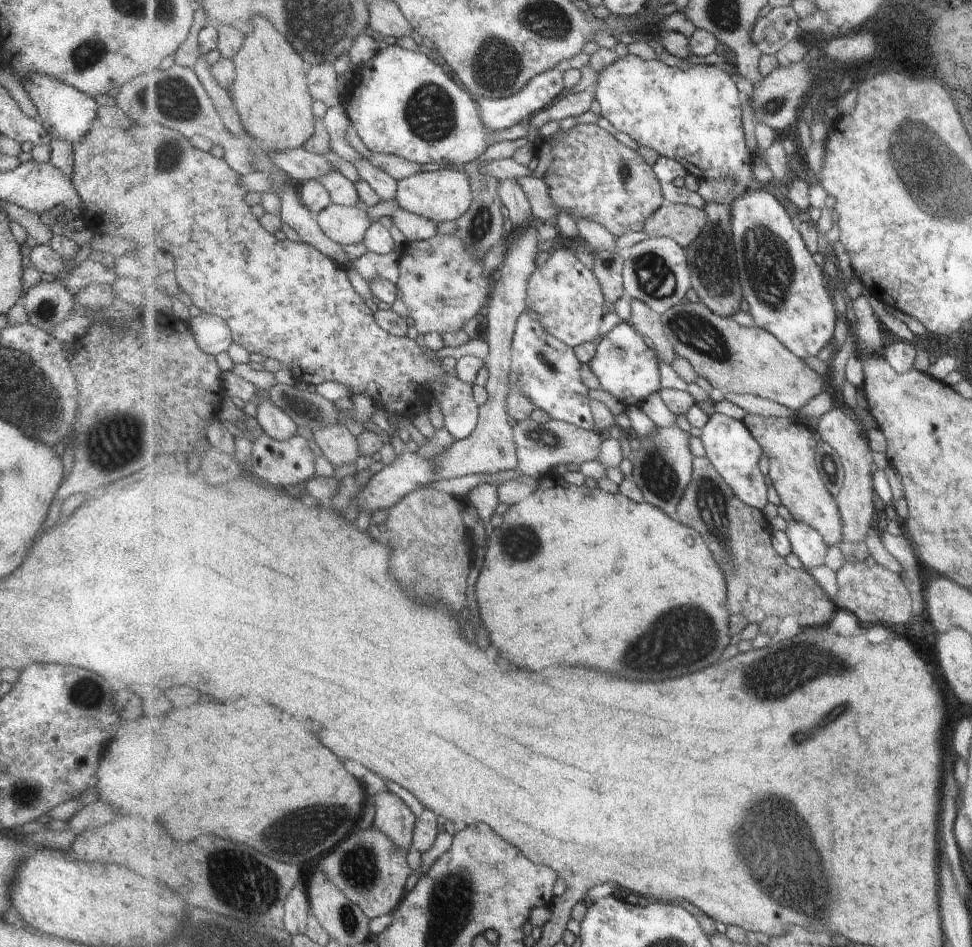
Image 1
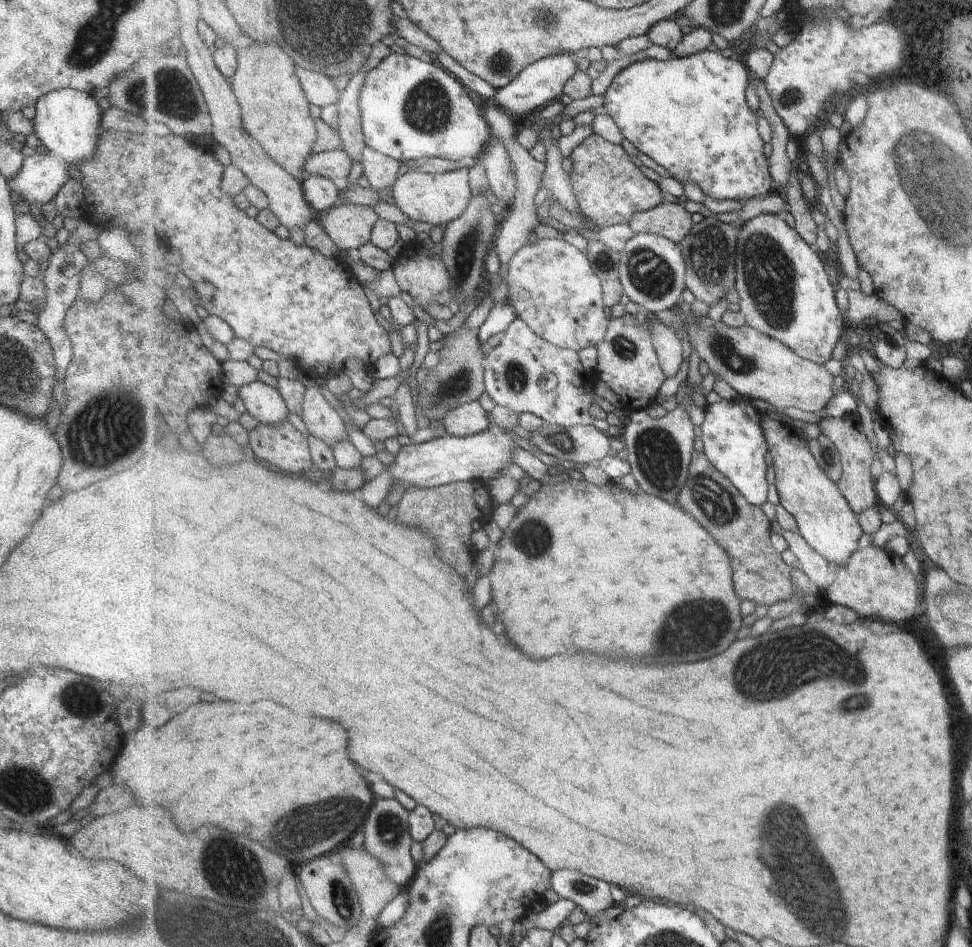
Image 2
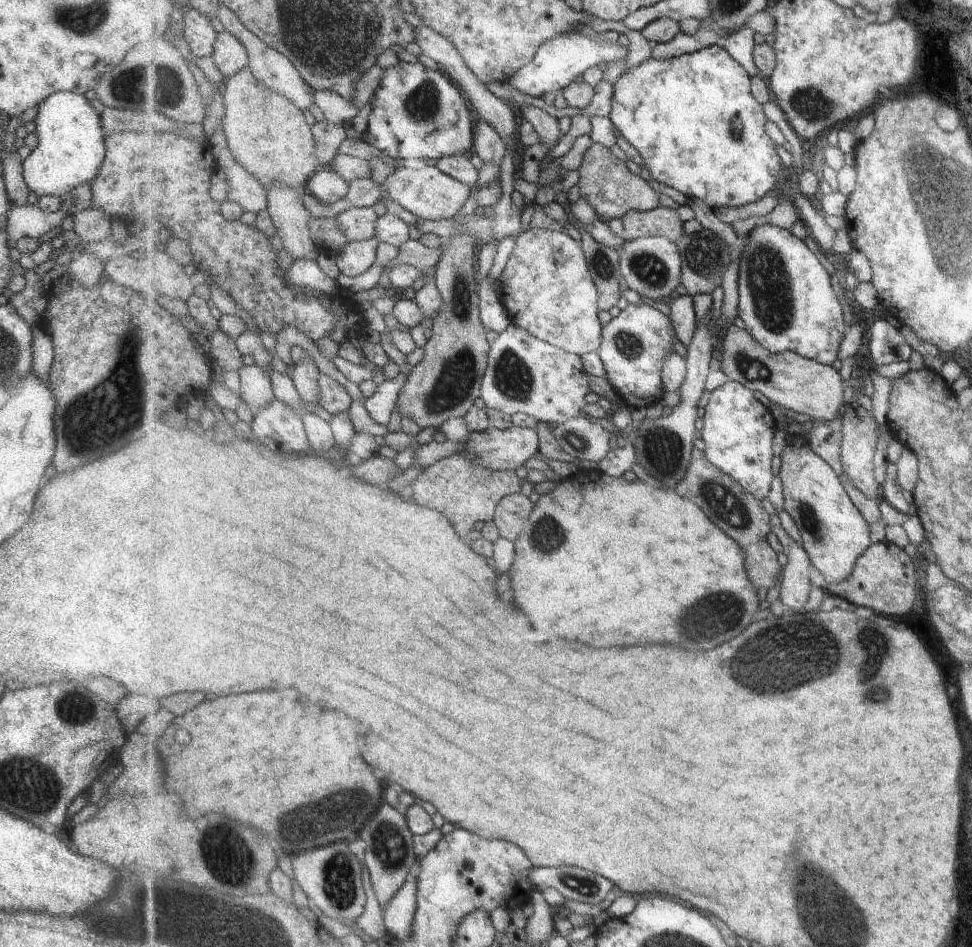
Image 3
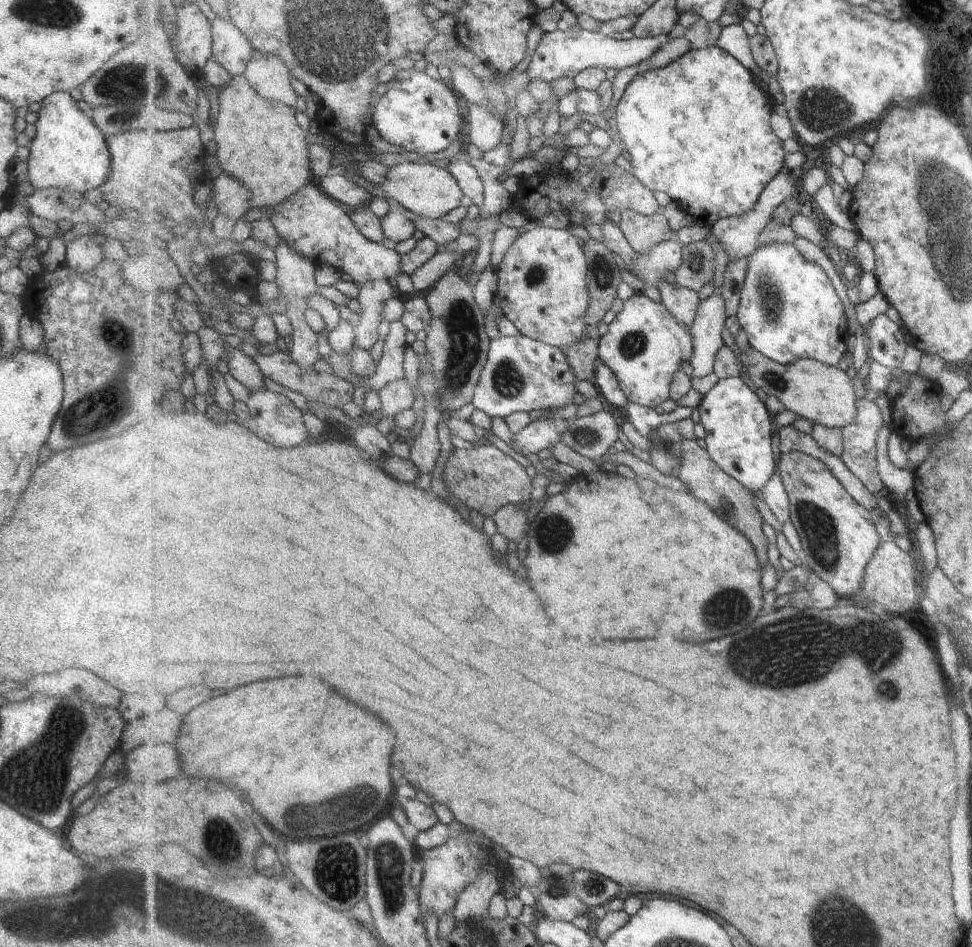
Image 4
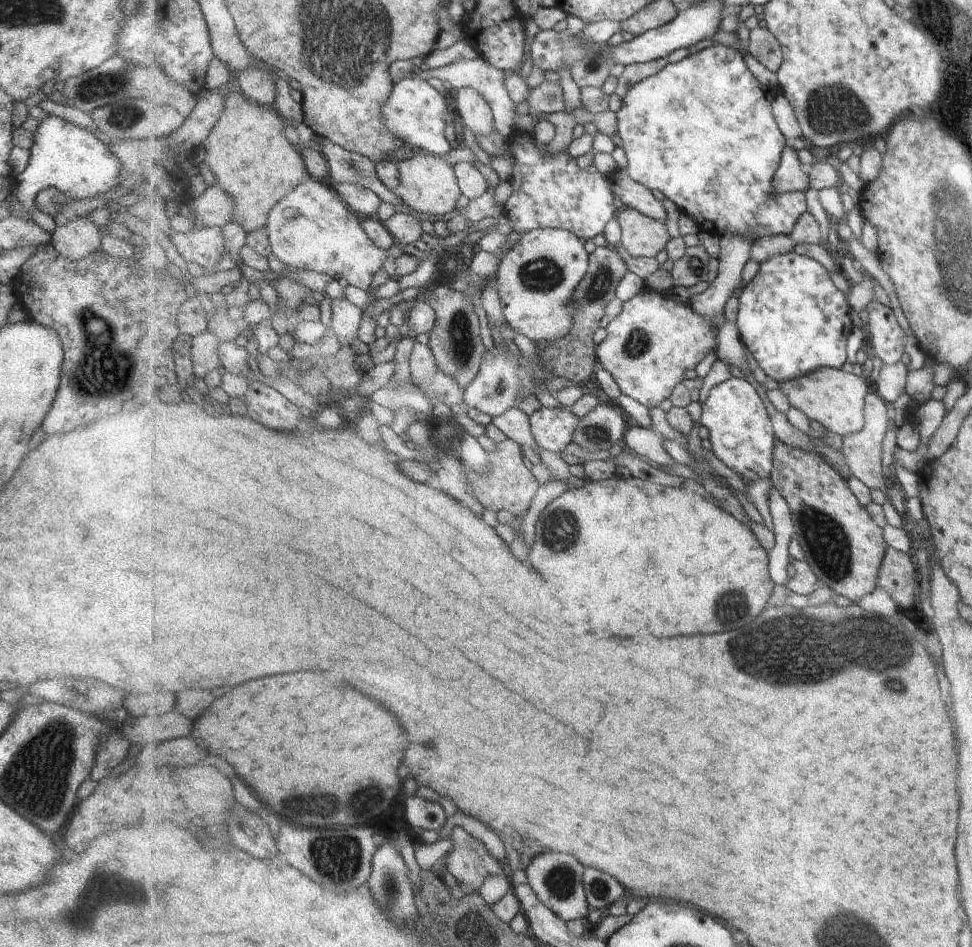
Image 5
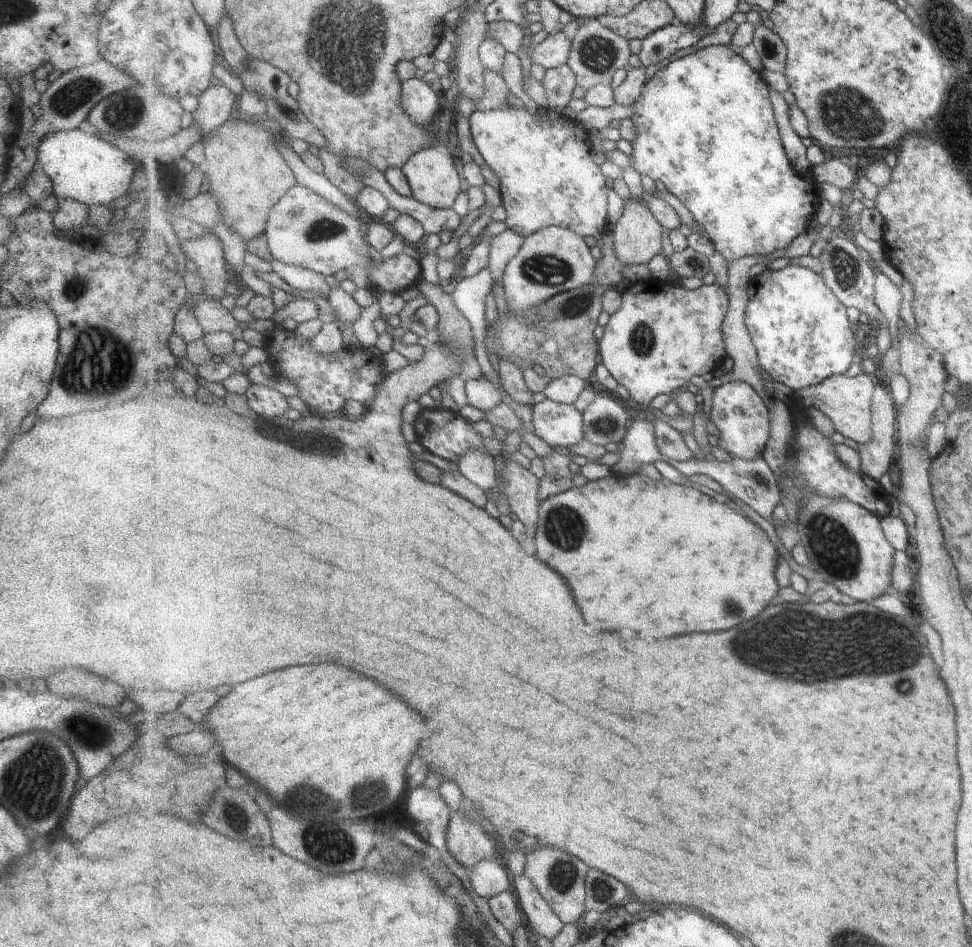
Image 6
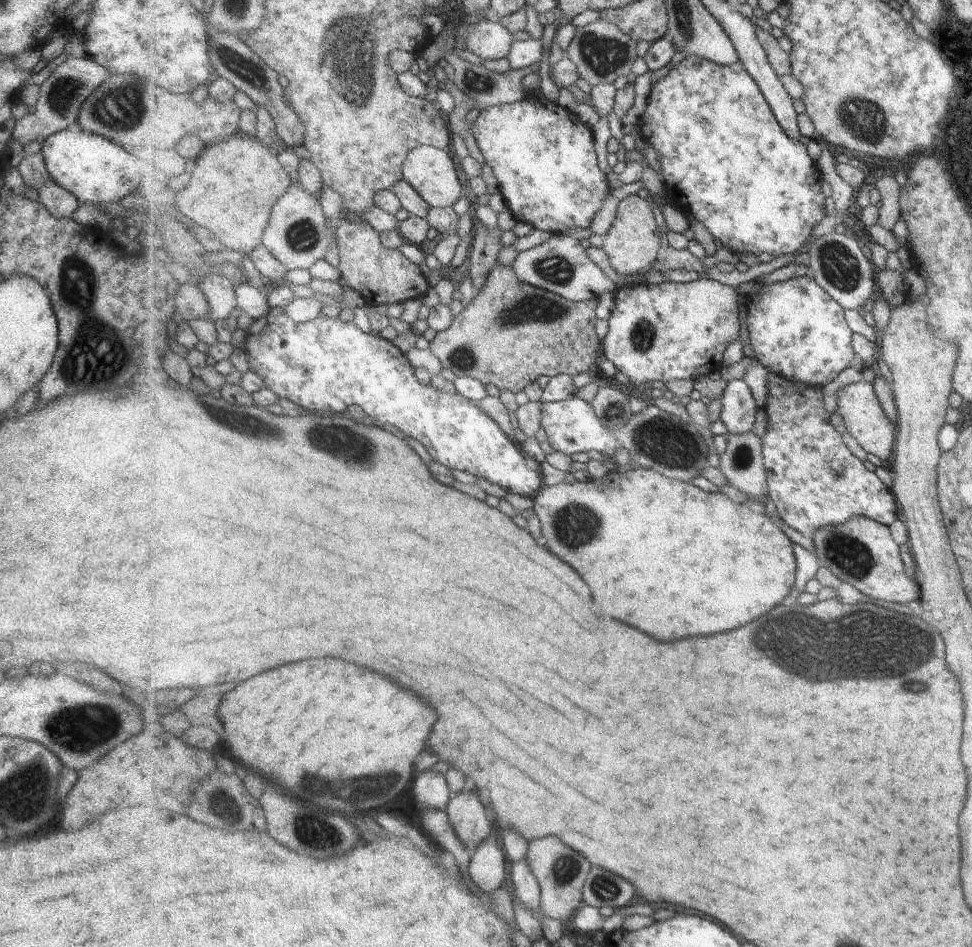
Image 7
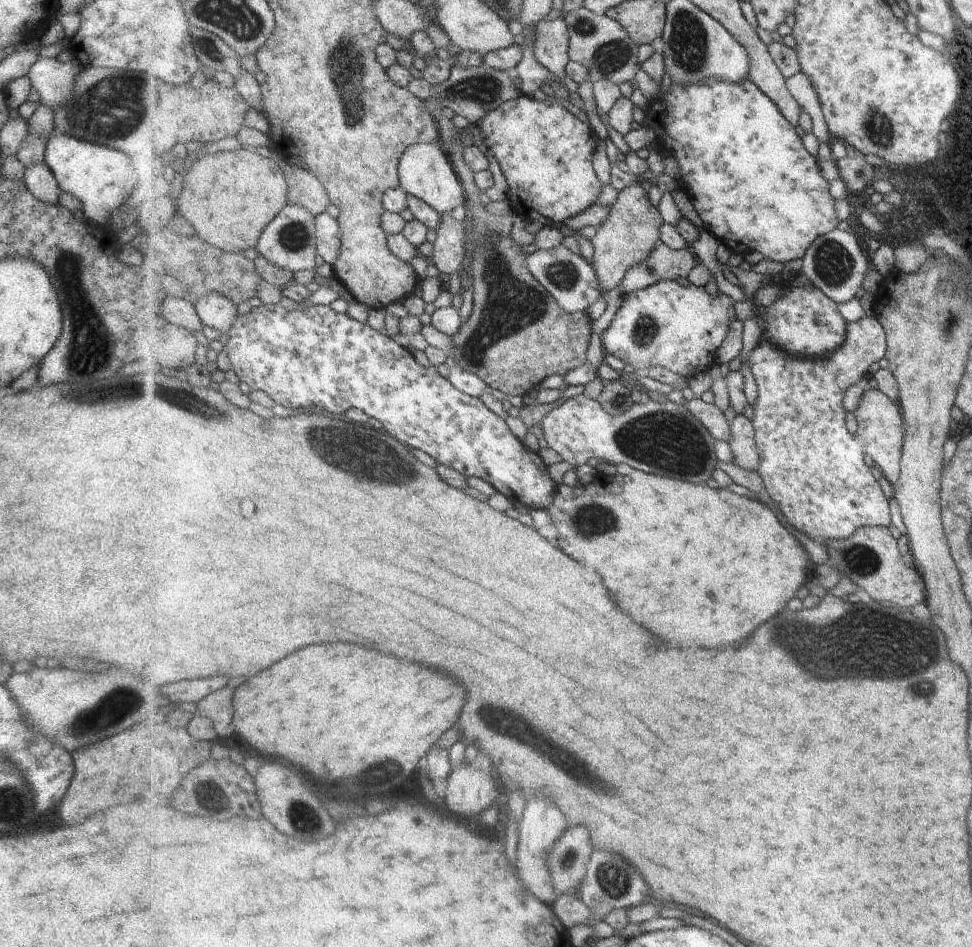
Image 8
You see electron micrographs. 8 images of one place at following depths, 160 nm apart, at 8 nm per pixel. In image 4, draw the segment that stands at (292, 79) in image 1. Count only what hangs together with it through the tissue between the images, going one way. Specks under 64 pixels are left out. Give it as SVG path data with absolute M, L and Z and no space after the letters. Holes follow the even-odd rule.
M234 75L233 82L230 82L223 92L221 92L221 114L217 122L217 144L219 144L219 160L225 172L237 176L243 180L247 186L251 186L255 200L251 200L251 208L275 209L277 205L285 202L305 185L314 180L309 156L309 146L307 146L307 136L295 118L295 112L281 104L281 102L271 102L255 92L245 76Z

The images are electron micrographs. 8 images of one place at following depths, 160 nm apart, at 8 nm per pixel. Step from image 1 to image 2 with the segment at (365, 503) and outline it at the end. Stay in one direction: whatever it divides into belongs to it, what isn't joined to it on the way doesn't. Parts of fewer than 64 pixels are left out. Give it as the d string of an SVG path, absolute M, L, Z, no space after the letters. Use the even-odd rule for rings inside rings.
M495 427L467 437L449 434L426 443L410 444L404 441L395 462L388 469L394 480L402 482L407 489L409 487L428 489L457 481L486 482L499 478L499 472L514 464L516 448L513 438L507 432L504 434Z

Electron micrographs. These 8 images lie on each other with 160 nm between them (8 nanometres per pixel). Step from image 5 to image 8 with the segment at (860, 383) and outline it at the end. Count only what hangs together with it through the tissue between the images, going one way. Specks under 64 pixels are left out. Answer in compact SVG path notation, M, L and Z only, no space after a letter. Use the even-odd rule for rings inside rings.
M865 388L855 413L858 429L855 436L867 450L867 454L875 460L877 468L893 483L900 480L902 461L902 446L904 445L904 432L906 428L904 415L899 407L879 389Z

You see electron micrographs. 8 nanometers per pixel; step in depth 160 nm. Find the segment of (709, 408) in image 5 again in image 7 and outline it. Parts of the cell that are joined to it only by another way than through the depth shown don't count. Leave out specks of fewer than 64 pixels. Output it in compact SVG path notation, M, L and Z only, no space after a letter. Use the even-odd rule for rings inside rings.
M742 379L729 381L722 401L720 420L725 424L727 432L736 435L753 433L757 420L757 402L747 382Z

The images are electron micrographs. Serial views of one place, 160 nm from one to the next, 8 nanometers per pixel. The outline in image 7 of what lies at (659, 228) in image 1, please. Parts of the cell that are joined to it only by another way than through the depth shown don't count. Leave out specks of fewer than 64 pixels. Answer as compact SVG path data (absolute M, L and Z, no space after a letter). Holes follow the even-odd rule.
M633 194L618 204L617 215L603 238L602 249L611 259L612 267L620 275L626 277L639 276L656 264L659 250L661 250L661 234L659 234L659 226L651 209L651 198L641 198Z

